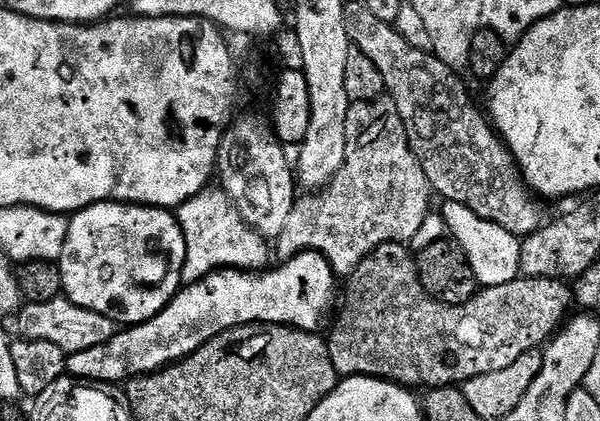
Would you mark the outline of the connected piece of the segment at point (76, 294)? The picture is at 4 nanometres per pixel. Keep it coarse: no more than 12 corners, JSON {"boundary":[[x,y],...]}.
{"boundary":[[100,201],[69,218],[65,300],[122,327],[181,274],[171,210]]}

